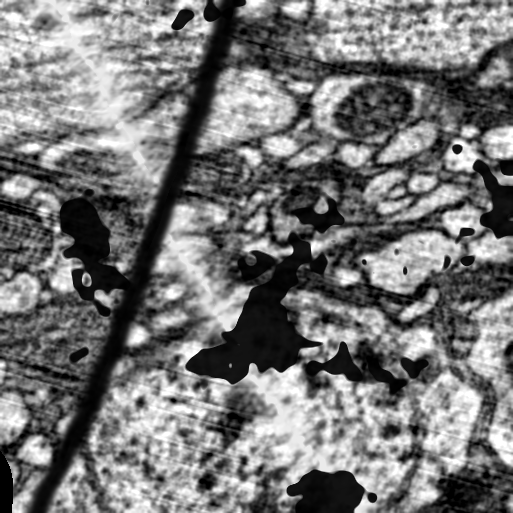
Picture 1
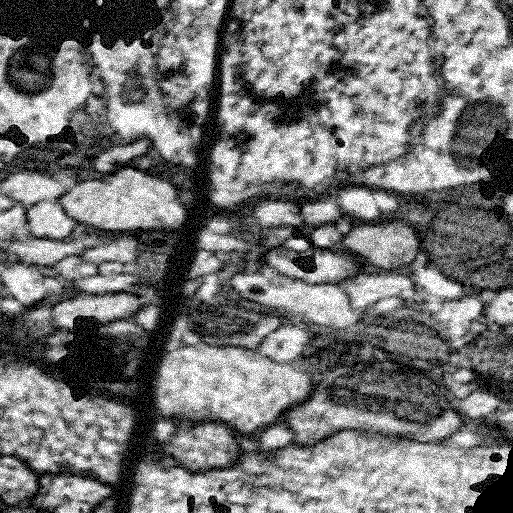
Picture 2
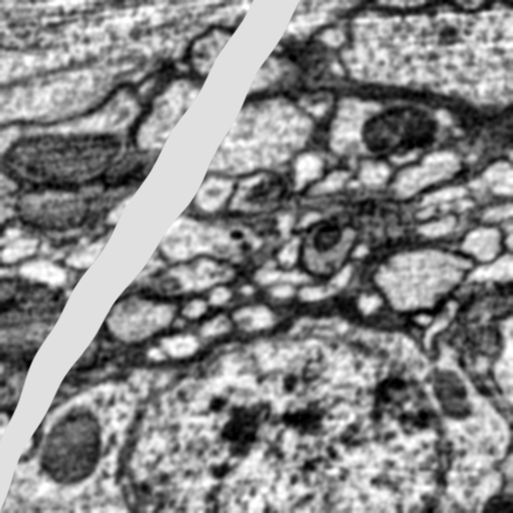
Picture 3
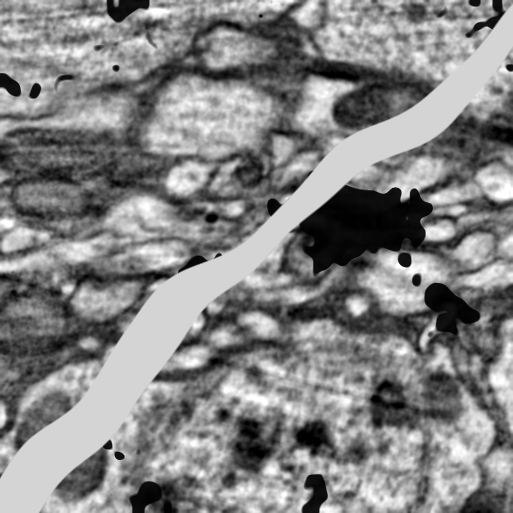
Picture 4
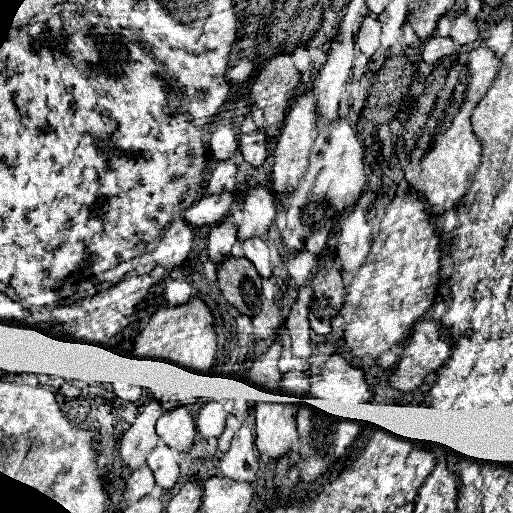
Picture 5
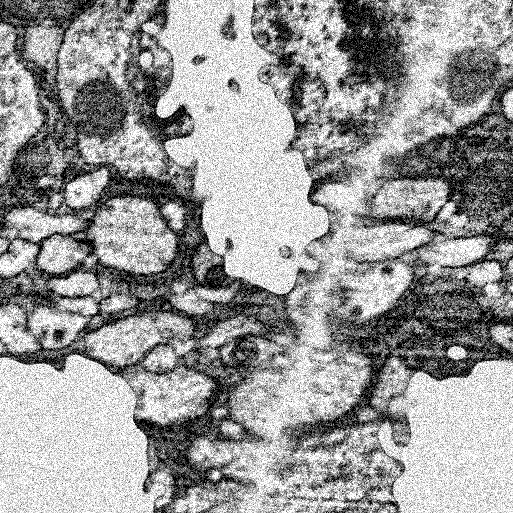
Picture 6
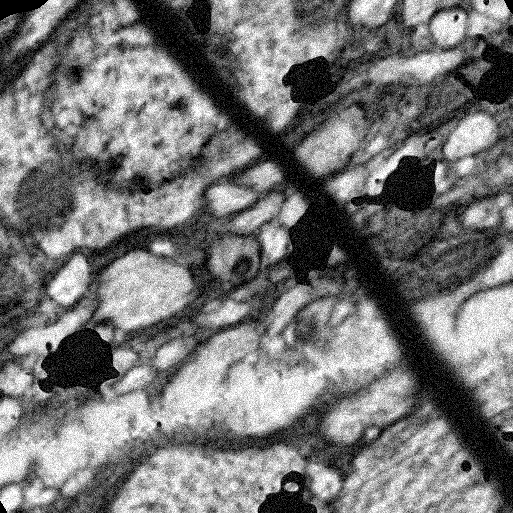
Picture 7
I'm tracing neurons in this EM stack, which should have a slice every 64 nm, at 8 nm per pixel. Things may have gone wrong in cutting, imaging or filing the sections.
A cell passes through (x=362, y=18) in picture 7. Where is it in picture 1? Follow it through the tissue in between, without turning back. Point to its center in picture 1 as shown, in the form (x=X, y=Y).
(x=37, y=451)

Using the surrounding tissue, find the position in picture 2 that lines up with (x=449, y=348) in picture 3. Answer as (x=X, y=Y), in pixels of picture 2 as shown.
(x=120, y=126)

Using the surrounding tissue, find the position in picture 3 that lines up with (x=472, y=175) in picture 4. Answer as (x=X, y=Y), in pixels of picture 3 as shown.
(x=479, y=171)

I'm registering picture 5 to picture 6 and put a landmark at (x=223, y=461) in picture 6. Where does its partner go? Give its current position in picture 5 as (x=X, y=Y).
(x=418, y=369)

